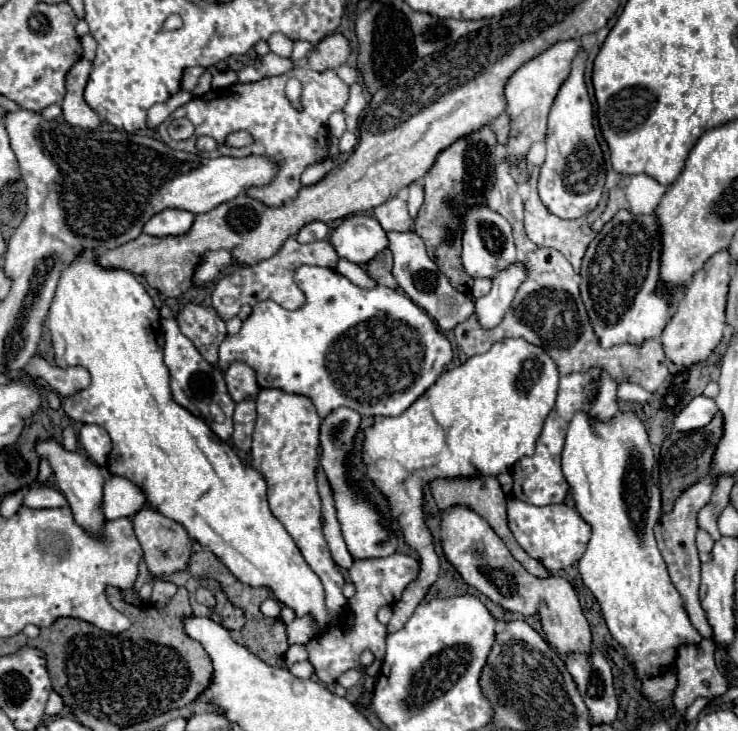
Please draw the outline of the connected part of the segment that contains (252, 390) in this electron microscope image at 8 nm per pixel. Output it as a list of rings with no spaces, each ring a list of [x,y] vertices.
[[[233,362],[227,368],[227,372],[225,372],[225,380],[227,380],[229,394],[231,394],[231,398],[235,402],[241,402],[241,400],[247,400],[247,398],[255,398],[257,392],[259,392],[255,372],[247,364]]]

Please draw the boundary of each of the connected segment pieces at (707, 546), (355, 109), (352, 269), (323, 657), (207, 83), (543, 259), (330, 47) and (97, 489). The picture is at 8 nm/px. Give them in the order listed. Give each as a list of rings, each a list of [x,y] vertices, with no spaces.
[[[699,528],[699,530],[697,530],[697,550],[699,550],[699,558],[701,558],[701,562],[709,560],[709,556],[711,556],[711,548],[713,548],[713,538],[709,536],[707,530]]]
[[[353,84],[353,86],[351,86],[351,92],[349,92],[349,100],[347,100],[345,108],[343,108],[345,120],[347,120],[347,128],[349,128],[351,132],[357,130],[357,126],[359,126],[359,116],[361,116],[361,112],[365,110],[365,106],[367,106],[367,100],[365,100],[365,96],[363,96],[361,84]]]
[[[339,260],[337,272],[343,274],[343,276],[347,276],[353,284],[357,284],[357,286],[361,286],[361,288],[375,288],[375,286],[377,286],[377,282],[375,282],[361,266],[357,266],[357,264],[353,264],[353,262]]]
[[[397,552],[387,558],[369,558],[353,562],[349,576],[351,582],[355,584],[355,596],[347,600],[353,624],[339,622],[331,630],[315,636],[305,644],[309,652],[309,662],[315,666],[315,674],[319,676],[321,682],[331,686],[343,672],[359,668],[359,656],[363,650],[371,650],[377,660],[383,660],[388,632],[386,625],[377,622],[377,610],[381,606],[393,606],[401,598],[403,590],[417,578],[417,574],[419,574],[419,562],[413,556]]]
[[[207,70],[207,72],[199,78],[199,84],[195,86],[193,96],[203,96],[203,94],[207,94],[209,90],[211,90],[211,70]]]
[[[539,248],[525,258],[533,260],[533,280],[529,280],[527,288],[519,288],[513,306],[497,328],[481,328],[475,312],[469,316],[469,320],[453,328],[455,342],[467,356],[487,352],[495,342],[503,338],[523,338],[529,344],[545,348],[551,360],[557,364],[561,376],[587,372],[589,368],[603,368],[609,372],[609,376],[613,376],[613,380],[635,382],[649,392],[655,392],[663,384],[669,374],[669,360],[657,338],[649,338],[645,344],[617,344],[613,348],[601,348],[601,344],[597,344],[597,336],[593,336],[585,306],[581,304],[581,276],[571,268],[569,260],[553,248]]]
[[[339,32],[329,34],[325,36],[325,40],[317,44],[315,52],[309,54],[309,66],[317,72],[327,68],[339,68],[341,64],[345,64],[349,52],[351,52],[349,40],[343,34]]]
[[[45,438],[45,440],[37,440],[37,454],[45,460],[49,460],[53,474],[57,478],[57,486],[59,490],[65,494],[65,498],[69,500],[69,506],[73,510],[73,516],[77,520],[79,526],[97,532],[101,528],[101,524],[105,522],[105,516],[99,510],[101,504],[101,496],[103,496],[103,482],[111,476],[107,472],[107,468],[97,466],[93,460],[89,460],[87,456],[79,454],[79,452],[69,452],[61,446],[61,442],[57,442],[55,438]]]

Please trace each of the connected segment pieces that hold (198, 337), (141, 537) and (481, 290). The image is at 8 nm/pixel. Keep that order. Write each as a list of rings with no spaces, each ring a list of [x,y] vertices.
[[[185,304],[177,314],[177,324],[181,332],[195,344],[199,354],[209,362],[217,364],[217,350],[225,332],[225,322],[217,312],[213,312],[213,306],[201,306],[201,304]]]
[[[149,506],[141,508],[141,512],[137,512],[137,516],[131,518],[131,522],[133,522],[137,540],[141,542],[143,550],[145,550],[145,564],[149,570],[149,578],[153,582],[163,576],[171,576],[173,572],[183,570],[187,566],[187,560],[191,556],[191,540],[179,522],[159,514],[157,510],[153,510]]]
[[[477,278],[473,282],[471,294],[473,294],[473,298],[481,298],[481,296],[485,296],[489,292],[489,288],[491,288],[491,280],[489,278]]]

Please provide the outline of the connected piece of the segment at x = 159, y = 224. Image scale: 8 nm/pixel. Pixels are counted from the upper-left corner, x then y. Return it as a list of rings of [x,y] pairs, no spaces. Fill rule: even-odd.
[[[165,210],[155,214],[143,228],[149,236],[181,236],[189,232],[195,216],[185,210]]]

